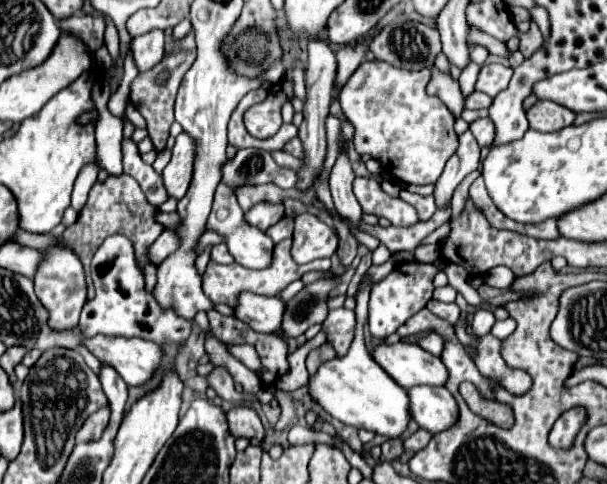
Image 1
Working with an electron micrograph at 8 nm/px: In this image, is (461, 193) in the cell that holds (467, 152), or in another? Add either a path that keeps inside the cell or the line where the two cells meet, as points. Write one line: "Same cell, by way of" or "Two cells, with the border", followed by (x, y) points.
Two cells, with the border (451, 205), (452, 197), (457, 186), (470, 173), (478, 171)

